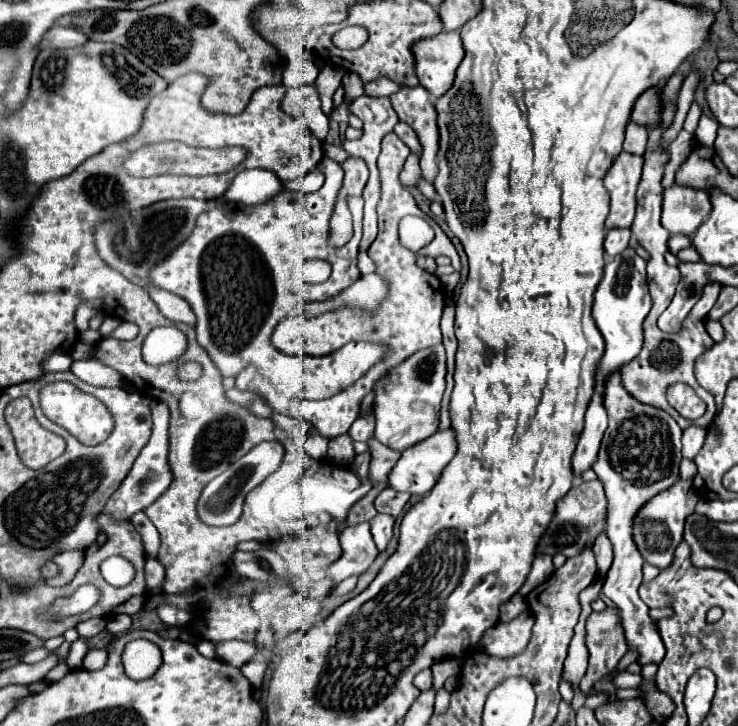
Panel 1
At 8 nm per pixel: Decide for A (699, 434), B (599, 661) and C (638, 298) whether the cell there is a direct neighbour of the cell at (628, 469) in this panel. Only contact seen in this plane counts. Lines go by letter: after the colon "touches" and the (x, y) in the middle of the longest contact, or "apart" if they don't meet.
A: touches (681, 444)
B: touches (622, 628)
C: touches (607, 378)

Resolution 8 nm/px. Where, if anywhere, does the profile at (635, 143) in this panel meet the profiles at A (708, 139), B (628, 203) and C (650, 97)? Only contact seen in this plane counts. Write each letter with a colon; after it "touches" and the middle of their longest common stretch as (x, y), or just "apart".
A: apart
B: touches (632, 153)
C: touches (640, 123)

